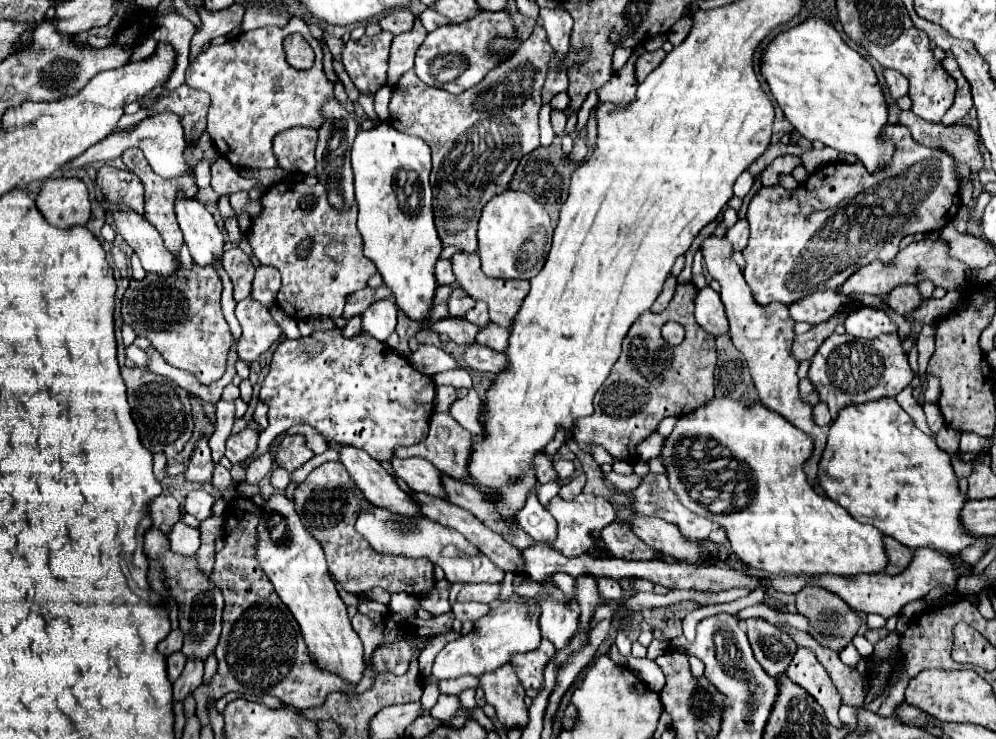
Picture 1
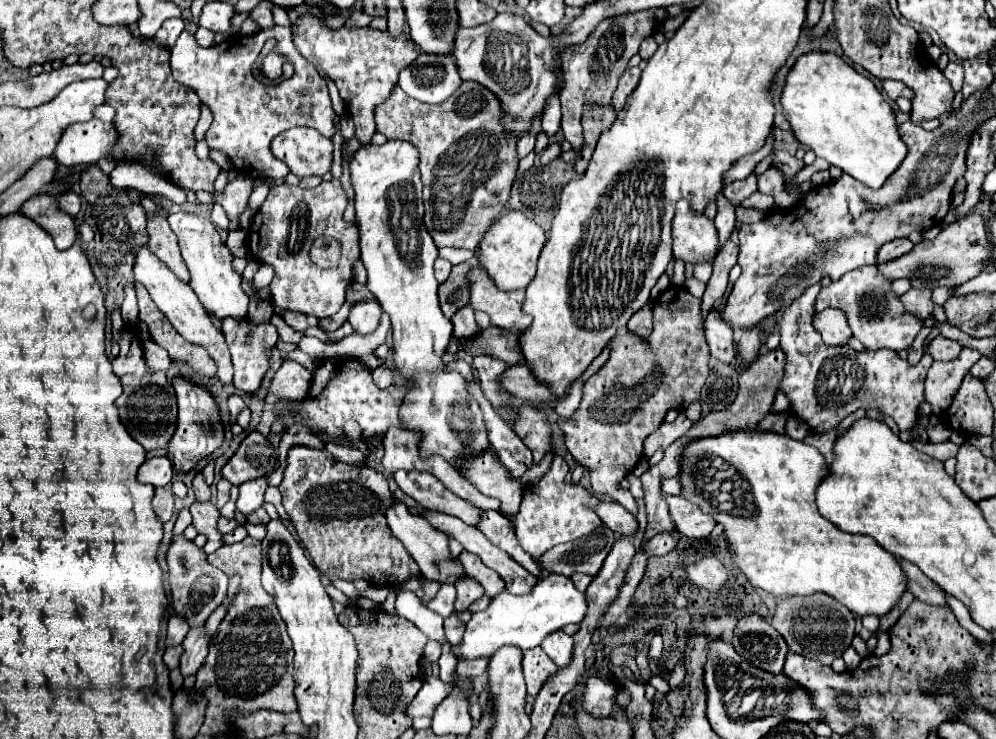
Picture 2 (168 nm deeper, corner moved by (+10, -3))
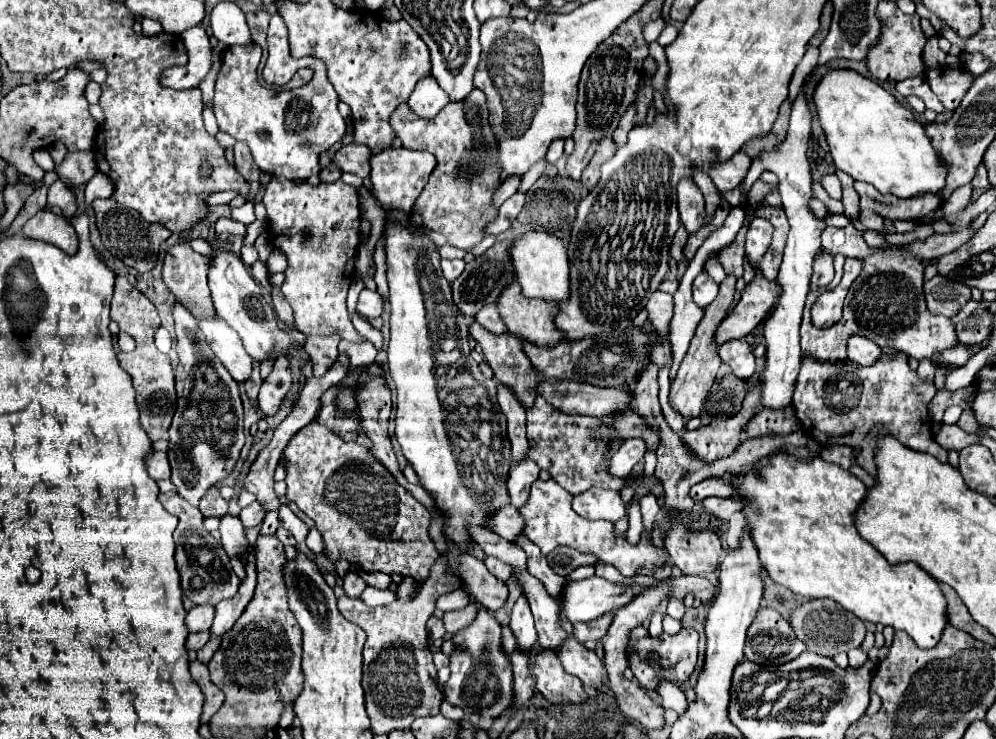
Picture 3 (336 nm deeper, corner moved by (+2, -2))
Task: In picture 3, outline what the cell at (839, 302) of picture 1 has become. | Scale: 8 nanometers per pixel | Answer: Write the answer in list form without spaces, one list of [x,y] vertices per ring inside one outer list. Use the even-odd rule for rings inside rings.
[[[852,336],[848,340],[848,358],[860,366],[872,366],[872,362],[880,360],[882,348],[864,336]]]

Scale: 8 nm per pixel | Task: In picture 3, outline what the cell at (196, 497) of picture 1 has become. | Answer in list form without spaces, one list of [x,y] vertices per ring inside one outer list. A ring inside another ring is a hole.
[[[224,516],[220,520],[220,534],[222,534],[222,546],[230,558],[244,558],[248,552],[248,540],[244,534],[244,526],[240,518],[236,516]]]

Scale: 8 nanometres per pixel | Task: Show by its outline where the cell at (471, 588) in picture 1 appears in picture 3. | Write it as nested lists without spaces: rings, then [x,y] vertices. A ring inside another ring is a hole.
[[[466,606],[462,610],[452,610],[452,612],[446,612],[442,622],[444,622],[444,628],[448,634],[454,634],[458,632],[462,626],[468,626],[476,616],[476,606]]]

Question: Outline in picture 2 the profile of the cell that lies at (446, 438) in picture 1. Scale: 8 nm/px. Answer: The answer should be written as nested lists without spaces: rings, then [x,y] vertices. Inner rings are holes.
[[[492,453],[484,455],[472,455],[468,463],[460,459],[456,463],[458,473],[468,479],[482,495],[494,497],[500,501],[500,513],[506,517],[516,515],[522,499],[522,483],[520,481],[510,481],[508,479],[508,469],[500,467]]]

